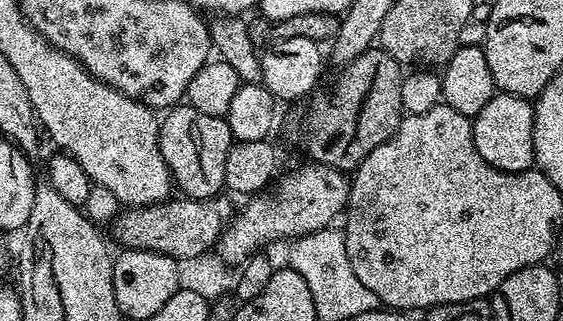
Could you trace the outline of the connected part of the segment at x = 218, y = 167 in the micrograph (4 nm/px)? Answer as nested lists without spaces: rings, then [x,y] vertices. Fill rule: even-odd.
[[[178,104],[168,111],[166,118],[160,119],[161,135],[159,148],[167,164],[169,174],[173,177],[176,189],[187,198],[215,198],[225,190],[225,173],[227,172],[227,152],[231,152],[235,141],[231,128],[224,118],[207,116],[199,108],[188,104]]]

